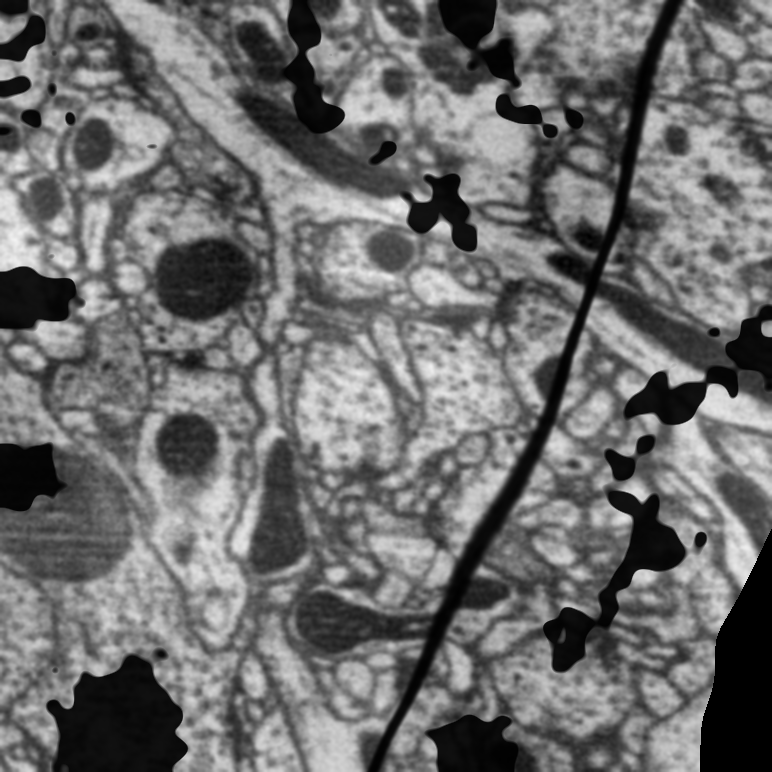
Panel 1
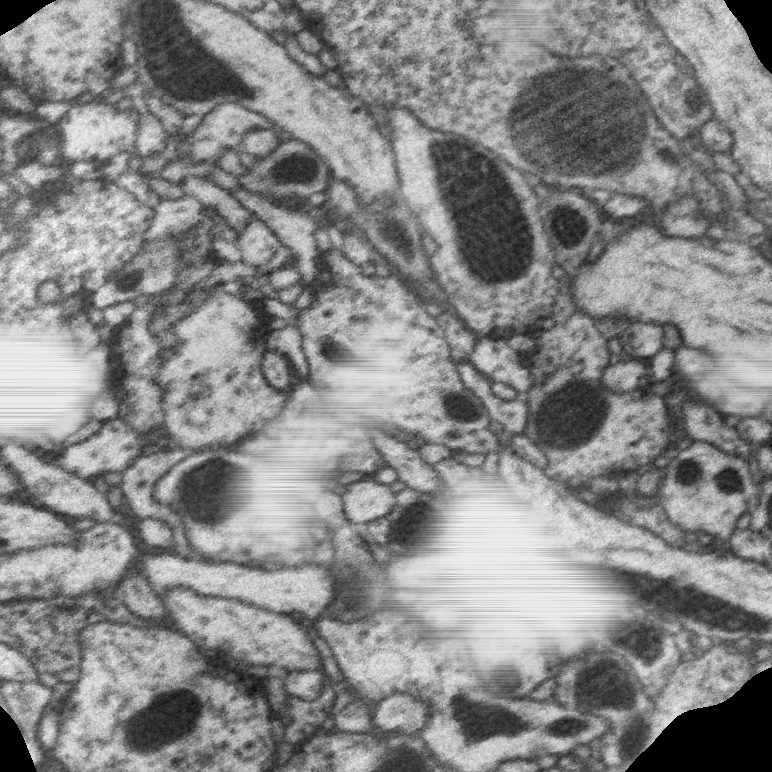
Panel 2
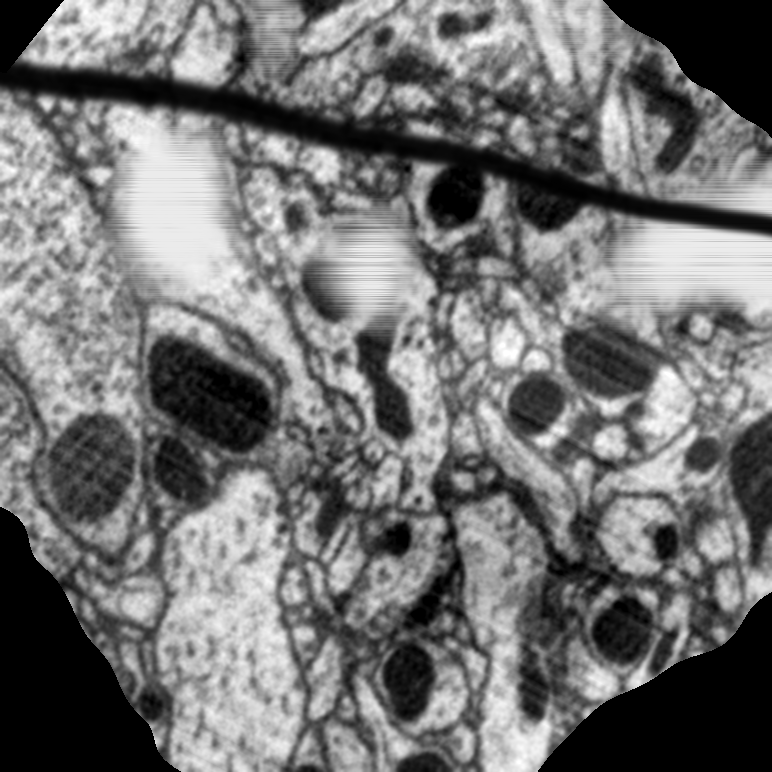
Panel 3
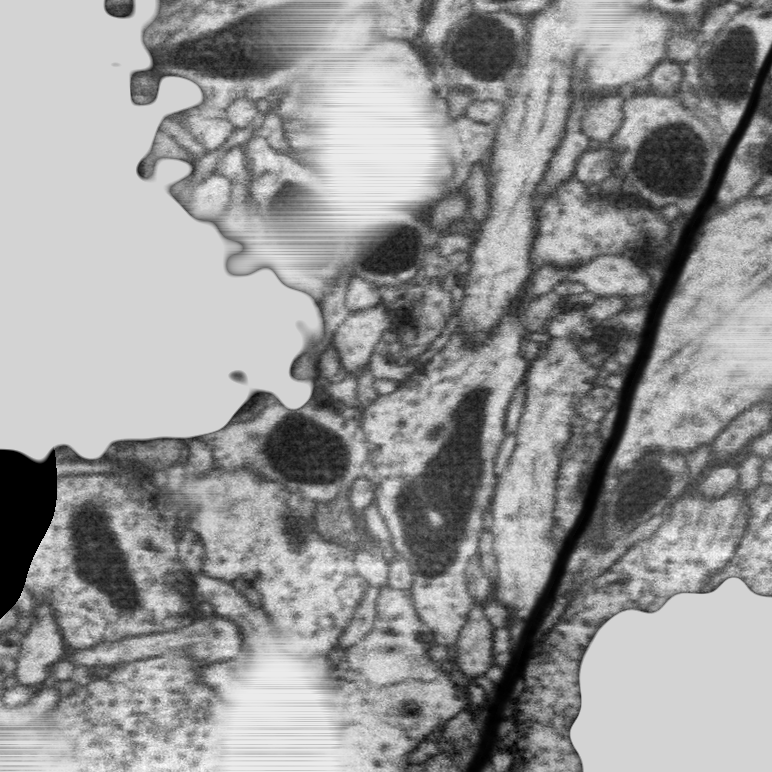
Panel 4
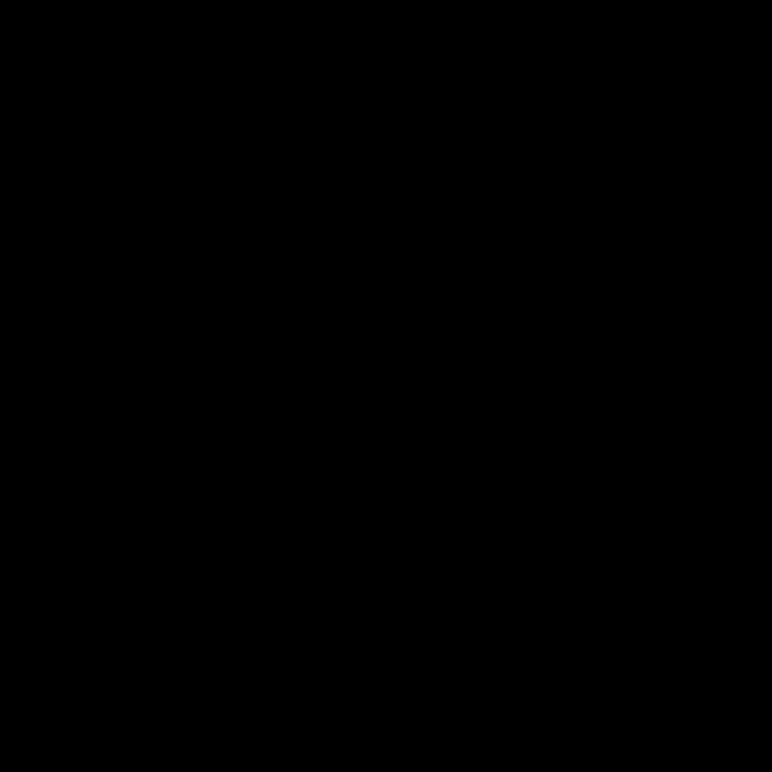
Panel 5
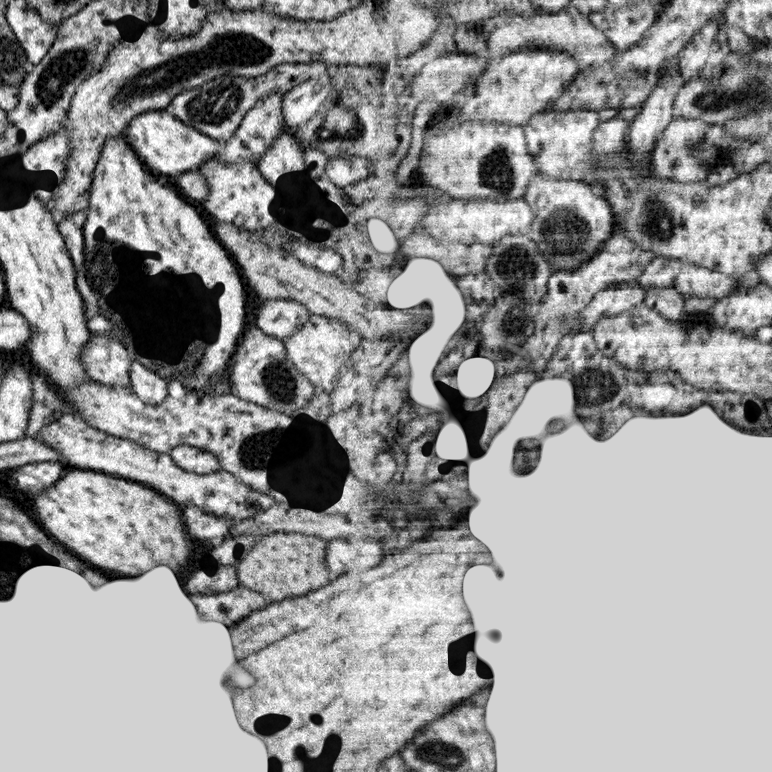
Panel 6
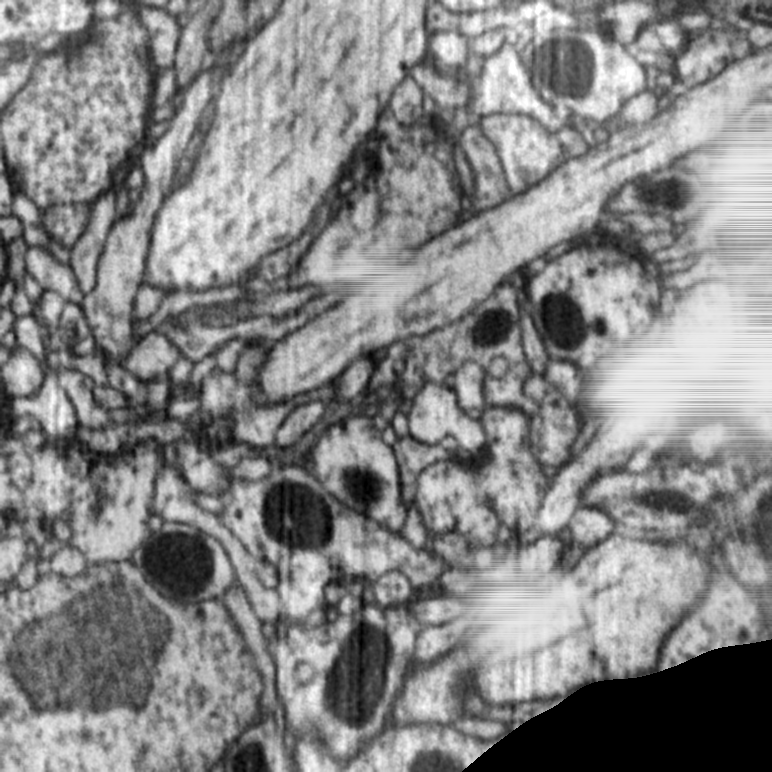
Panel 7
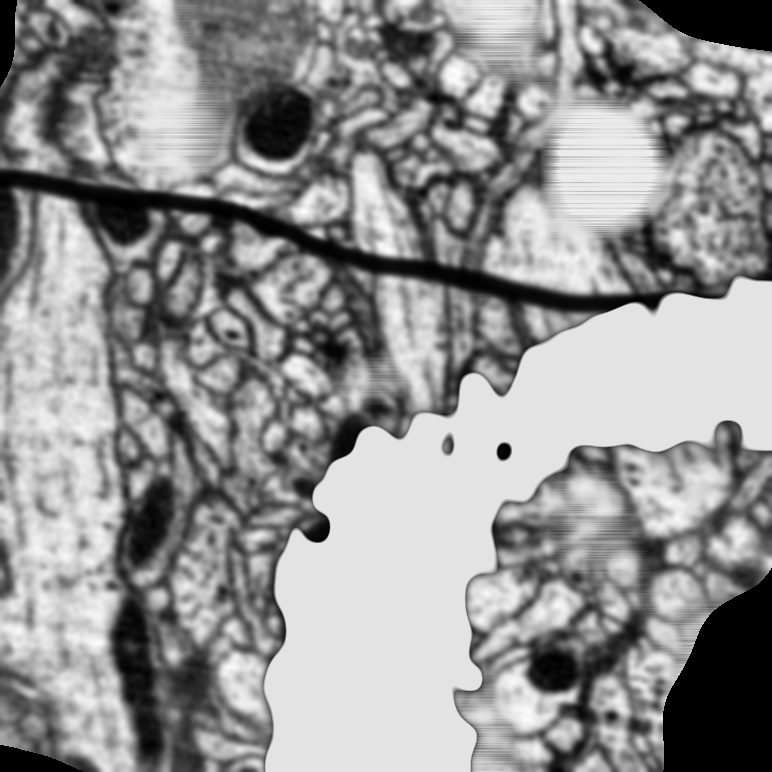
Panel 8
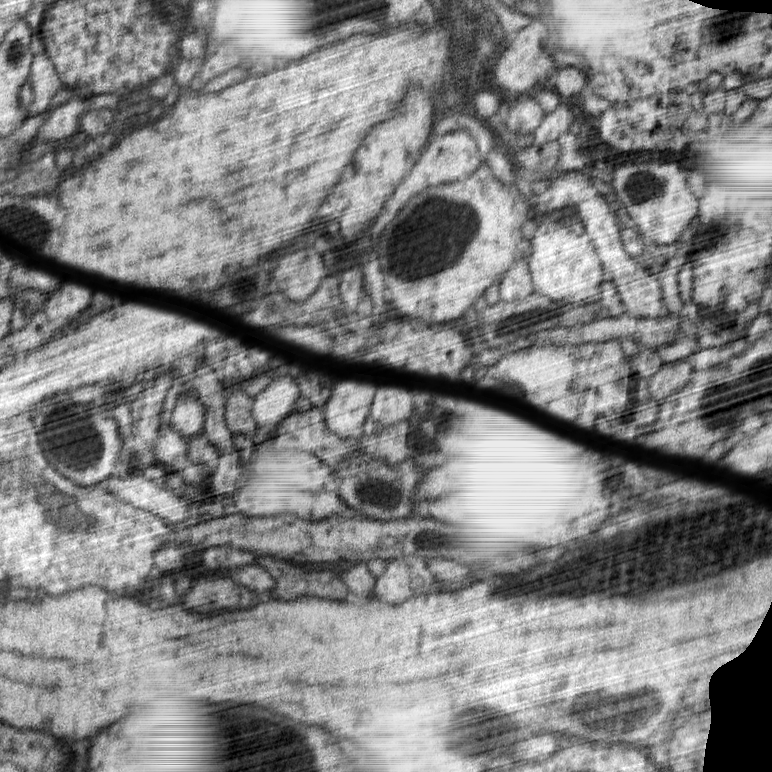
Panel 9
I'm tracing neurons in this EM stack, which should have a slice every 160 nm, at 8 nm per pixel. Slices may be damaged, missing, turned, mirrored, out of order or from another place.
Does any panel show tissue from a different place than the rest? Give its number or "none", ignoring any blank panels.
6

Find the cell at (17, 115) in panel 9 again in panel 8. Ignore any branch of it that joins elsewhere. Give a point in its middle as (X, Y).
(701, 78)

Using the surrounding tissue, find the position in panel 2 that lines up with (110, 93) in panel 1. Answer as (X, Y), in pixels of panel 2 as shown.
(738, 516)

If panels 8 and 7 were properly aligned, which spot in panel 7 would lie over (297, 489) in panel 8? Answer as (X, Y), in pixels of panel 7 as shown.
(521, 379)

